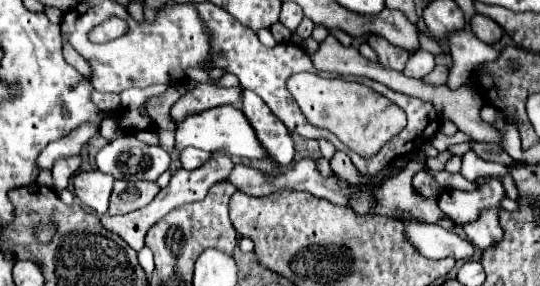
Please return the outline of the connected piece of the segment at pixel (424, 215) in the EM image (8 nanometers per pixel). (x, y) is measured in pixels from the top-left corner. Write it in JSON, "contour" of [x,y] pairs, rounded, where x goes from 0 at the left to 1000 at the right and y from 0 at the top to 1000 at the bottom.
{"contour":[[[772,524],[769,531],[769,552],[728,622],[713,629],[694,685],[698,685],[698,748],[713,748],[713,755],[731,755],[731,734],[735,748],[765,748],[787,776],[806,776],[806,783],[817,783],[820,797],[839,797],[839,769],[828,762],[813,720],[809,720],[809,699],[798,699],[798,692],[787,692],[780,685],[761,629],[769,615],[769,601],[783,594],[787,587],[787,531],[783,524]]]}

